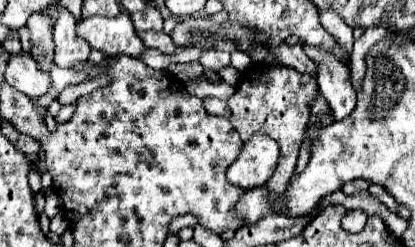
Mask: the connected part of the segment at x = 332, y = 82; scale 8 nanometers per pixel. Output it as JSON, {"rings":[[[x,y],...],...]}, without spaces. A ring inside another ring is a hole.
{"rings":[[[302,46],[310,60],[318,62],[318,86],[322,96],[328,100],[334,118],[342,120],[346,118],[354,106],[356,106],[356,90],[350,82],[350,68],[344,62],[338,62],[334,54],[326,50],[318,50],[314,46]]]}

